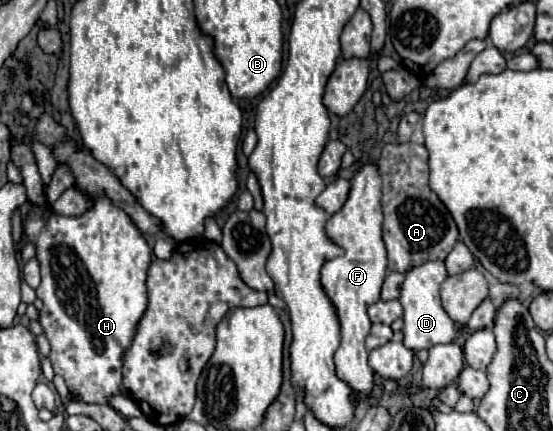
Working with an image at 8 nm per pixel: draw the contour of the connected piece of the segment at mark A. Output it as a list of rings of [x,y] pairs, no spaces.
[[[403,142],[387,144],[381,150],[377,160],[379,176],[383,180],[383,242],[387,246],[389,270],[405,274],[407,270],[427,262],[427,260],[445,260],[445,256],[455,246],[459,232],[443,202],[429,188],[429,166],[427,166],[427,148]]]

